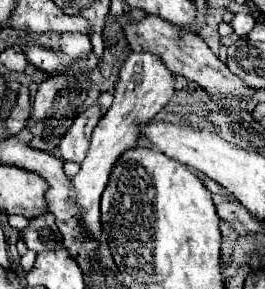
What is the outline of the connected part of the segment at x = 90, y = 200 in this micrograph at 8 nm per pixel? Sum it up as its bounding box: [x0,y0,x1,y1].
[72,52,176,240]

